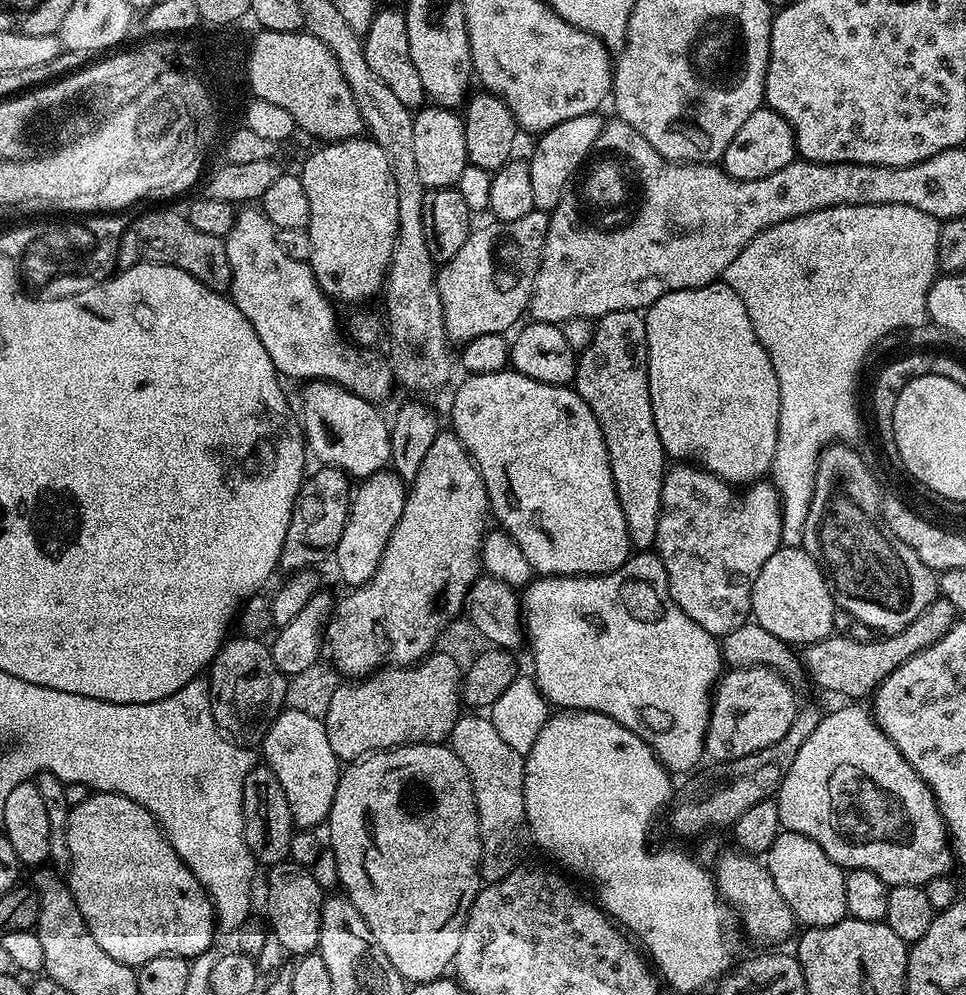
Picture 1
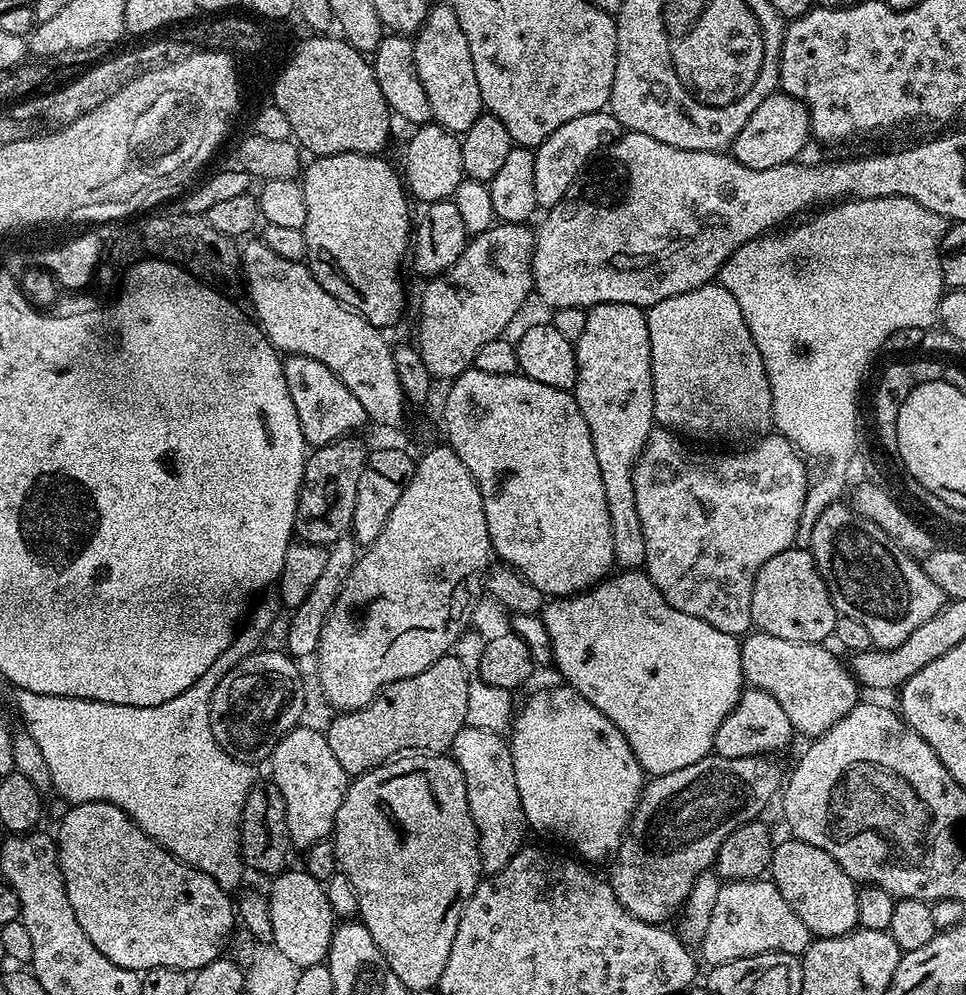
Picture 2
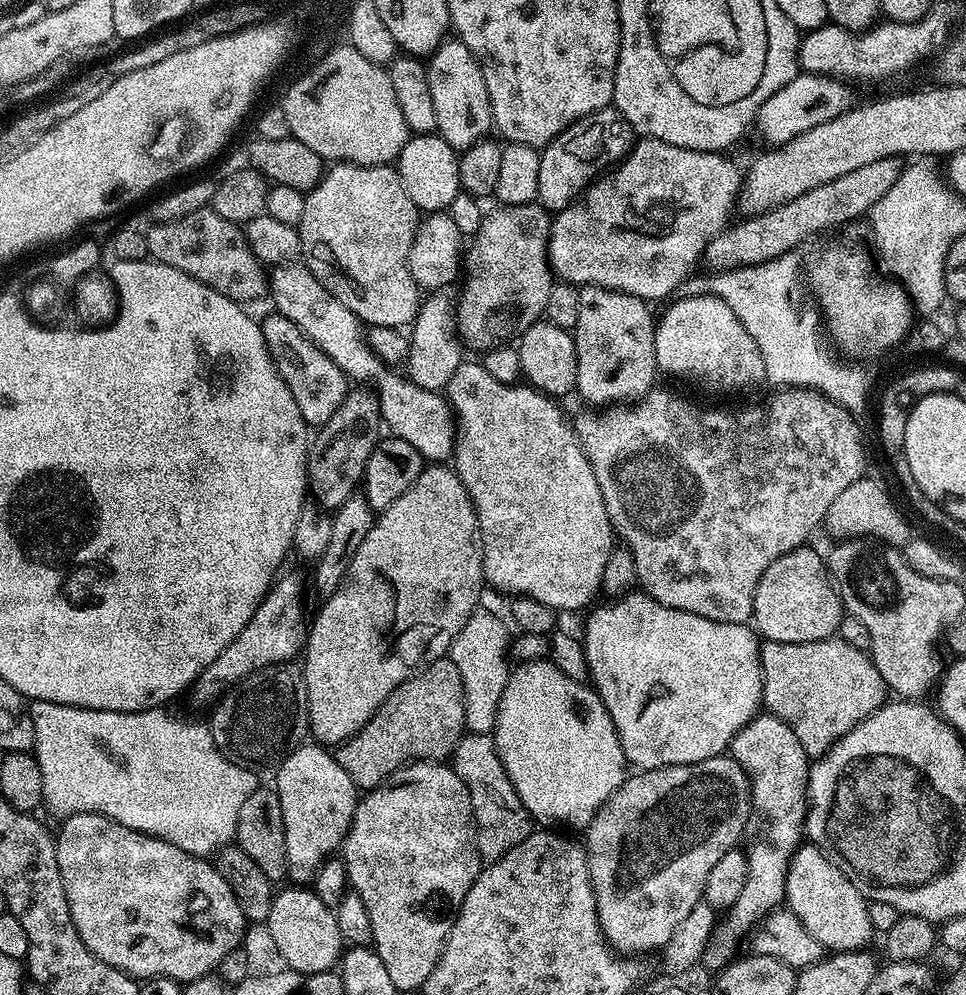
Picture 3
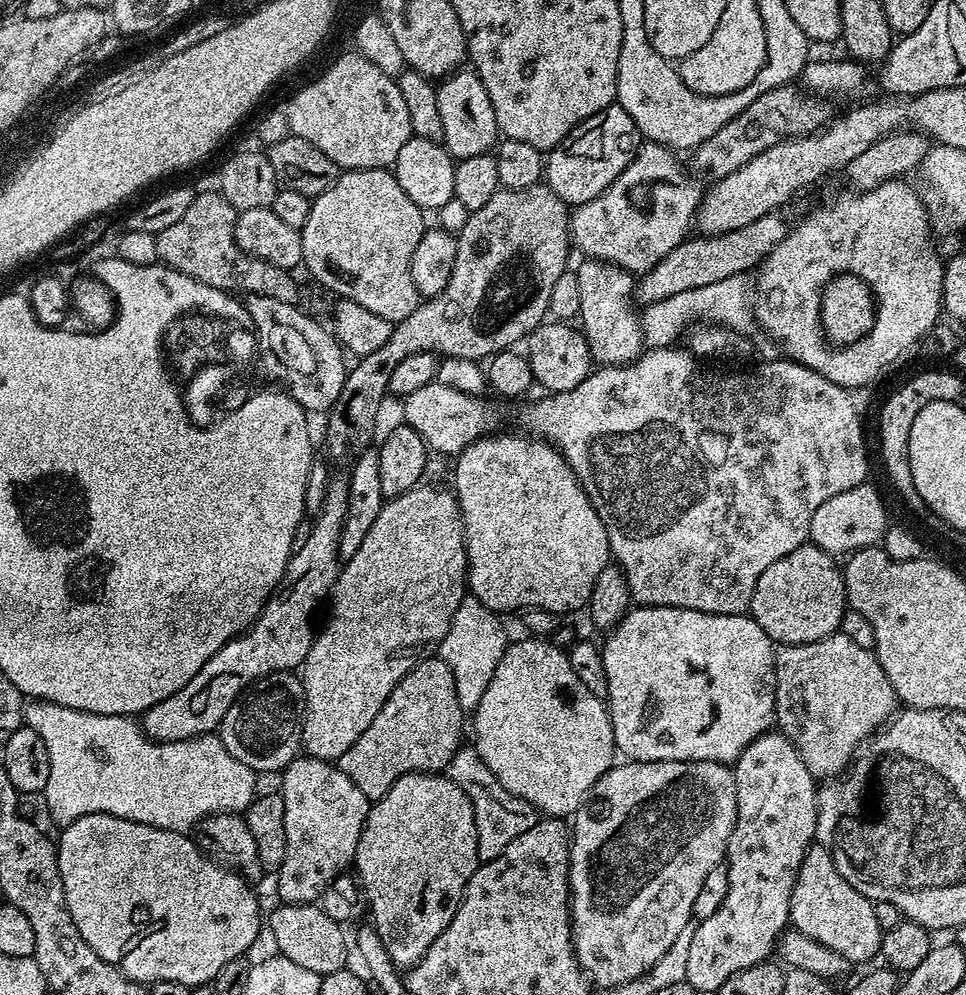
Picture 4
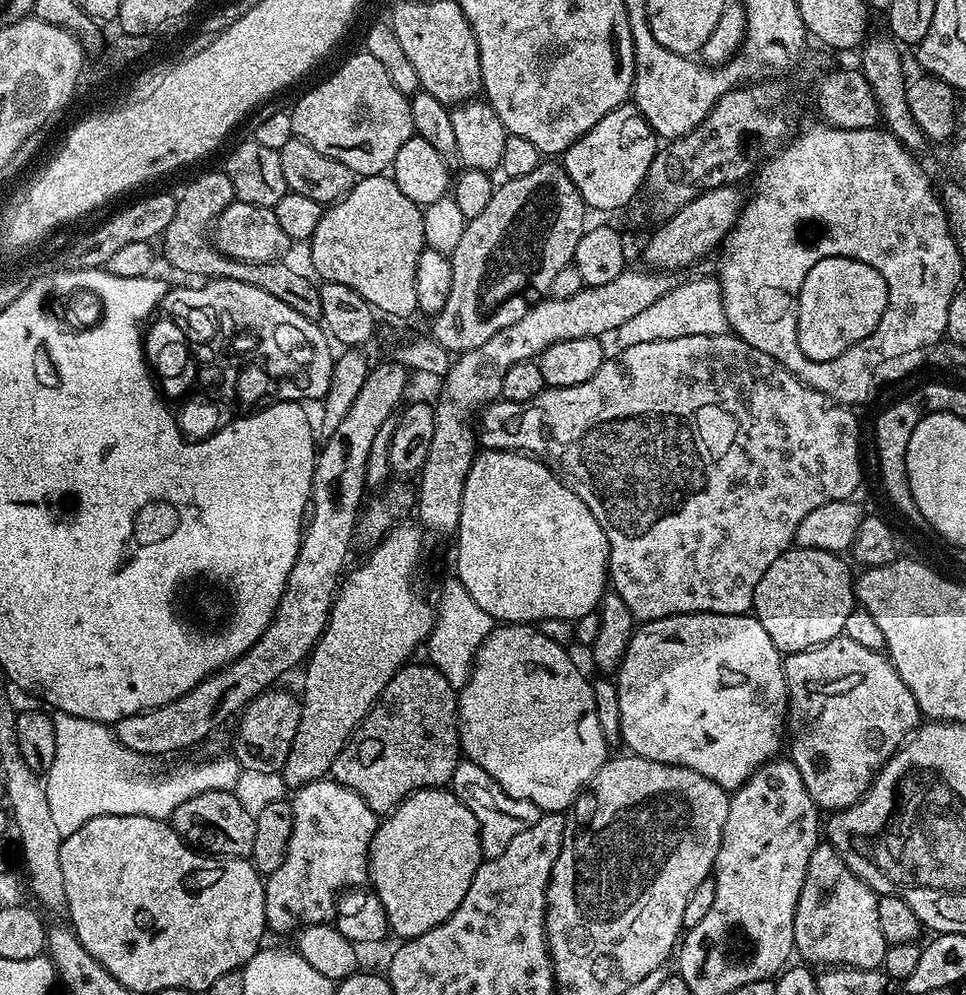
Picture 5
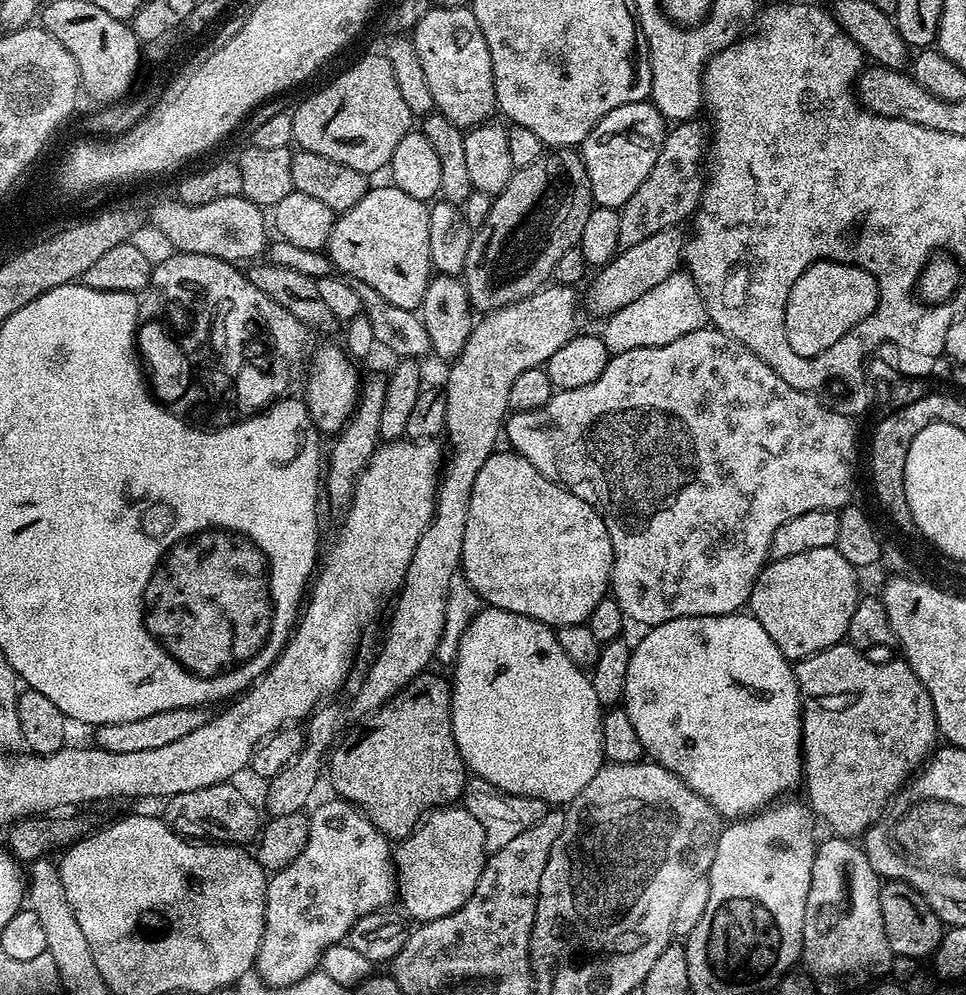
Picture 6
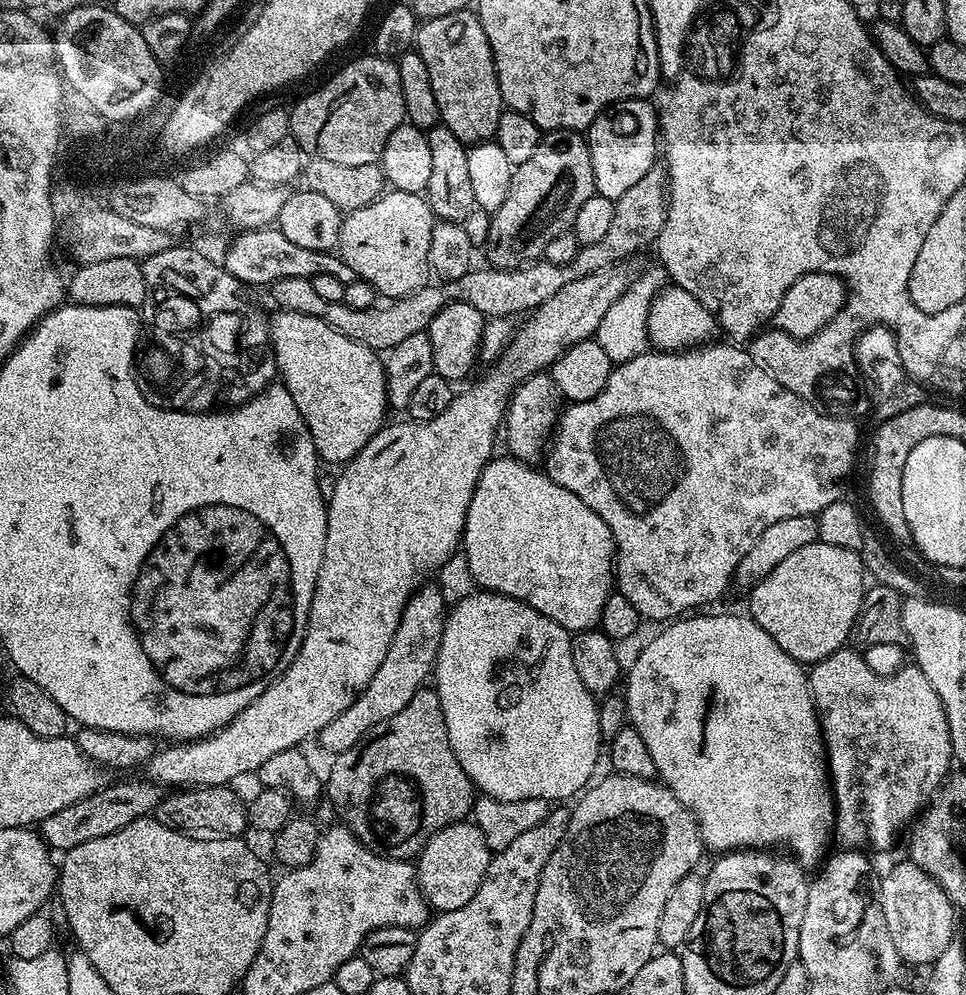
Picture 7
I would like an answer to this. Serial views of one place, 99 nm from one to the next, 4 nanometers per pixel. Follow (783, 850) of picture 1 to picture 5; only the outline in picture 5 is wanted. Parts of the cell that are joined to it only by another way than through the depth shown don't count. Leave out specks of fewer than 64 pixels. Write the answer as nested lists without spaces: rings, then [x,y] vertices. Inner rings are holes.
[[[827,842],[816,845],[810,854],[810,866],[794,910],[795,951],[801,952],[816,966],[845,968],[880,968],[888,949],[878,922],[878,897],[862,878],[858,878],[842,862]]]

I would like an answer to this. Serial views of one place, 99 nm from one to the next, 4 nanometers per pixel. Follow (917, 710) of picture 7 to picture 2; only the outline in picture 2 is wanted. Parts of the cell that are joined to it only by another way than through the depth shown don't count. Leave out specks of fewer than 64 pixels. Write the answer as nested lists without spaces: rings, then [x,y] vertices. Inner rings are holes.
[[[759,630],[753,631],[751,634],[745,635],[743,639],[740,640],[740,661],[742,662],[742,670],[744,671],[745,681],[753,688],[760,688],[766,694],[770,694],[774,698],[774,702],[778,702],[778,706],[782,706],[783,712],[786,713],[786,718],[790,718],[792,723],[793,733],[799,734],[800,732],[807,738],[815,738],[828,732],[832,727],[843,718],[843,716],[851,711],[852,708],[856,707],[858,703],[858,697],[856,697],[856,691],[858,691],[858,685],[849,669],[835,656],[832,652],[827,652],[824,649],[825,645],[823,643],[819,644],[799,644],[798,642],[786,642],[782,638],[774,638],[774,634],[769,632],[761,632]]]

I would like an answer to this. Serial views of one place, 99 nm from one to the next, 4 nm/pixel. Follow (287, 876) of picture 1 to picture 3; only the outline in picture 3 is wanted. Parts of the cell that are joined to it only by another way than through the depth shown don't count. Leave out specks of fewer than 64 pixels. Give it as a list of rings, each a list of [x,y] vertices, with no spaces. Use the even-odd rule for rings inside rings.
[[[288,887],[292,888],[285,892],[277,891],[273,895],[266,921],[285,965],[299,974],[333,971],[342,956],[342,941],[335,911],[328,908],[311,887]]]

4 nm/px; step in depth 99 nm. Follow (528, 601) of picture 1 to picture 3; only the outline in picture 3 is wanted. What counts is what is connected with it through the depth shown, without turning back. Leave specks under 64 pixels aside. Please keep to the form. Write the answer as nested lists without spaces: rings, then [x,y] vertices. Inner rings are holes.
[[[633,590],[627,596],[613,599],[605,608],[595,608],[593,607],[587,613],[587,615],[589,614],[588,625],[585,626],[584,632],[582,631],[584,653],[588,659],[588,675],[614,722],[625,761],[629,765],[637,764],[635,766],[637,769],[647,770],[649,768],[665,768],[671,764],[697,764],[706,758],[714,758],[727,753],[738,730],[745,728],[752,721],[752,717],[757,715],[762,708],[764,683],[760,677],[761,641],[758,639],[757,633],[748,624],[714,622],[710,618],[690,614],[686,610],[674,610],[670,606],[662,606],[657,600],[650,598],[640,590]]]

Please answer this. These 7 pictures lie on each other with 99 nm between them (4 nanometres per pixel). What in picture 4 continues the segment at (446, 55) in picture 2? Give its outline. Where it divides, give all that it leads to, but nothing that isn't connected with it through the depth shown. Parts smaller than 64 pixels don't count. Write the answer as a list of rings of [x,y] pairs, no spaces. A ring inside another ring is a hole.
[[[457,70],[452,75],[443,77],[436,90],[444,134],[442,143],[457,162],[474,158],[483,152],[491,153],[498,143],[496,115],[490,94],[486,94],[486,86],[482,86],[475,71],[464,71]]]

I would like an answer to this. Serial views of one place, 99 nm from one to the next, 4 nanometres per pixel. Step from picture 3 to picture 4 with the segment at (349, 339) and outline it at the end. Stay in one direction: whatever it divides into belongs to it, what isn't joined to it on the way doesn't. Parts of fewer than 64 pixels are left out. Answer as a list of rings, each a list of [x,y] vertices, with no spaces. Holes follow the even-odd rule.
[[[435,380],[403,397],[402,418],[412,429],[419,432],[429,451],[457,456],[475,440],[493,435],[499,429],[496,427],[500,424],[500,412],[490,401],[484,399],[483,395],[471,396]]]

